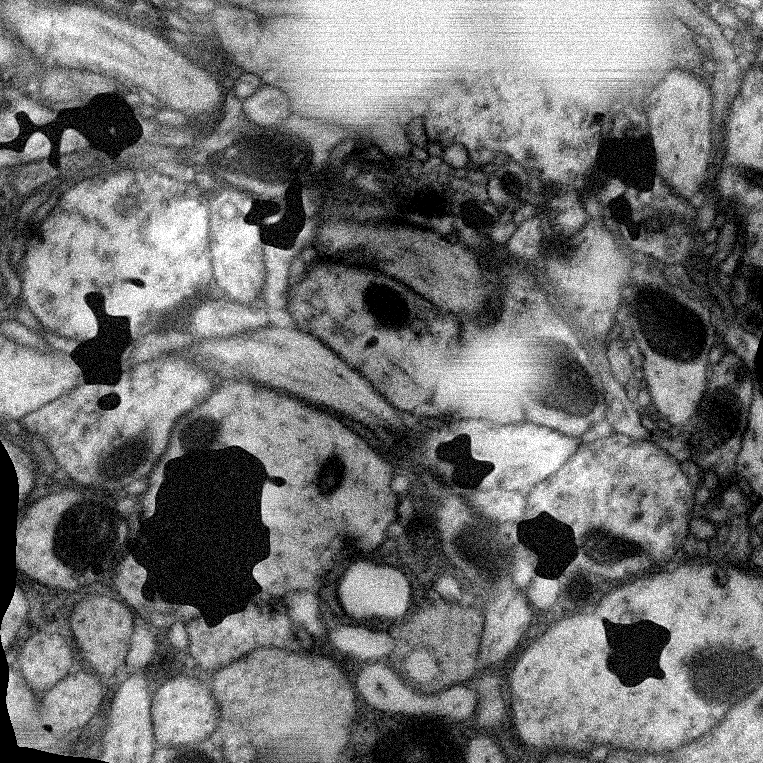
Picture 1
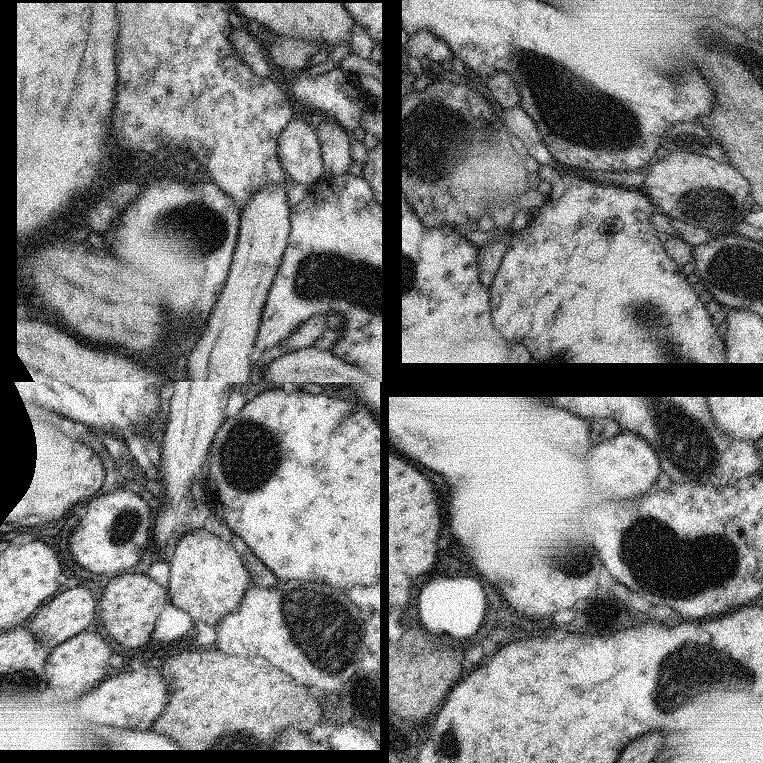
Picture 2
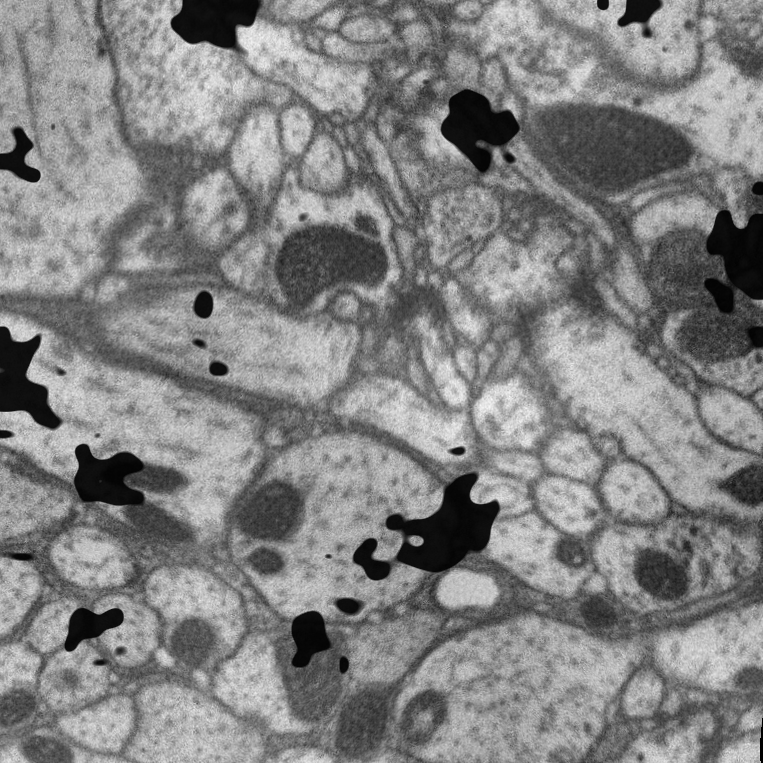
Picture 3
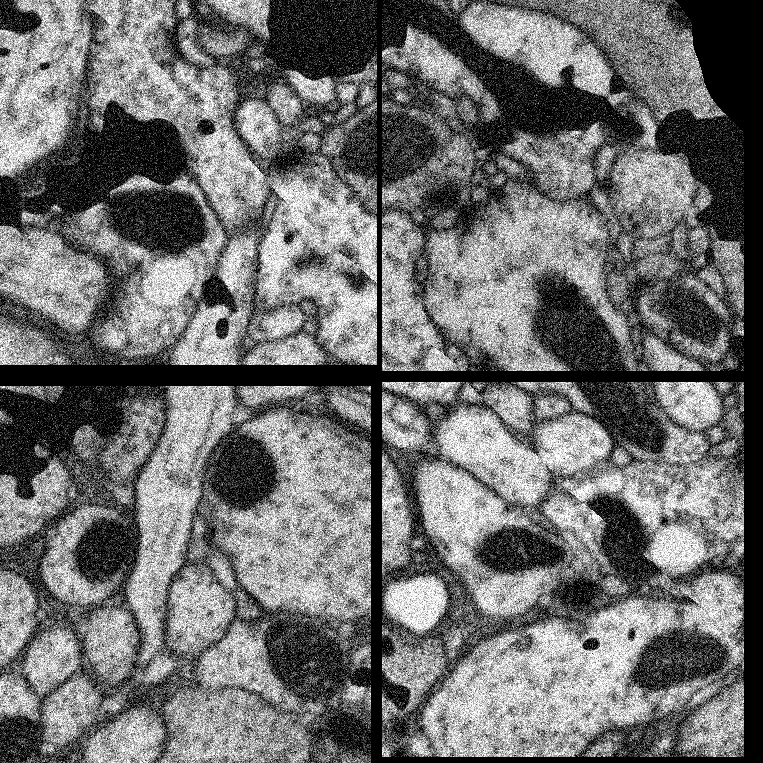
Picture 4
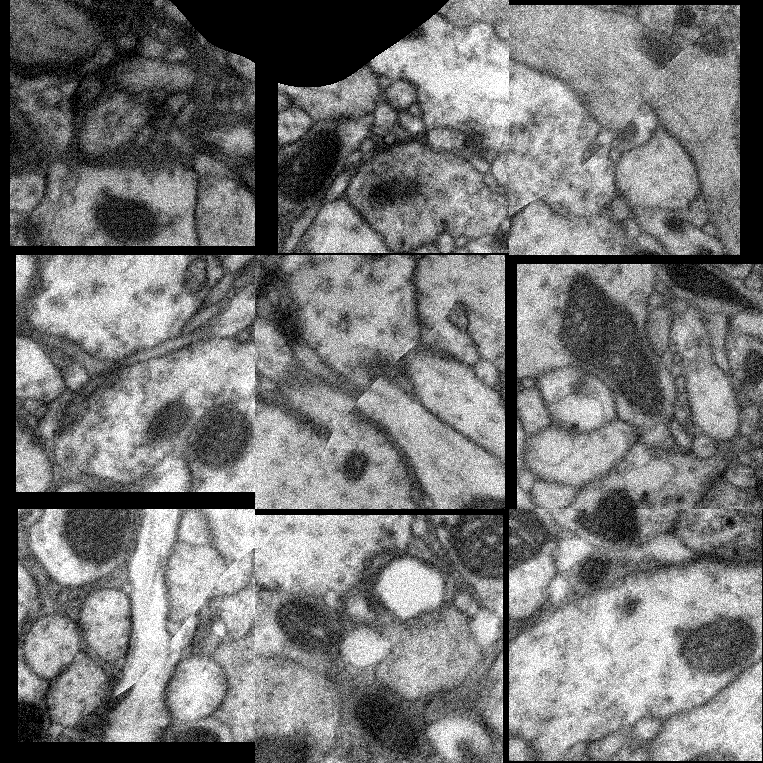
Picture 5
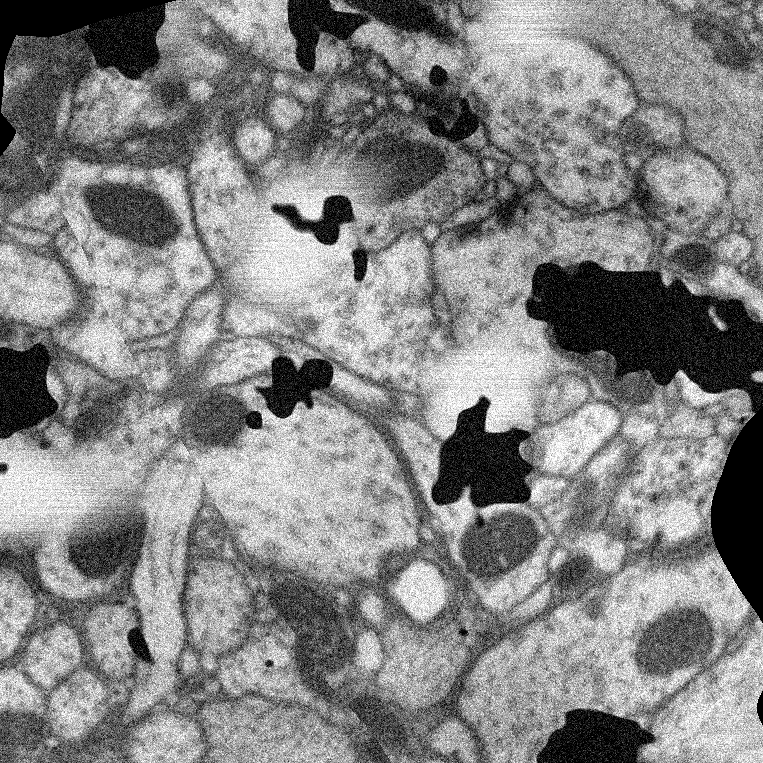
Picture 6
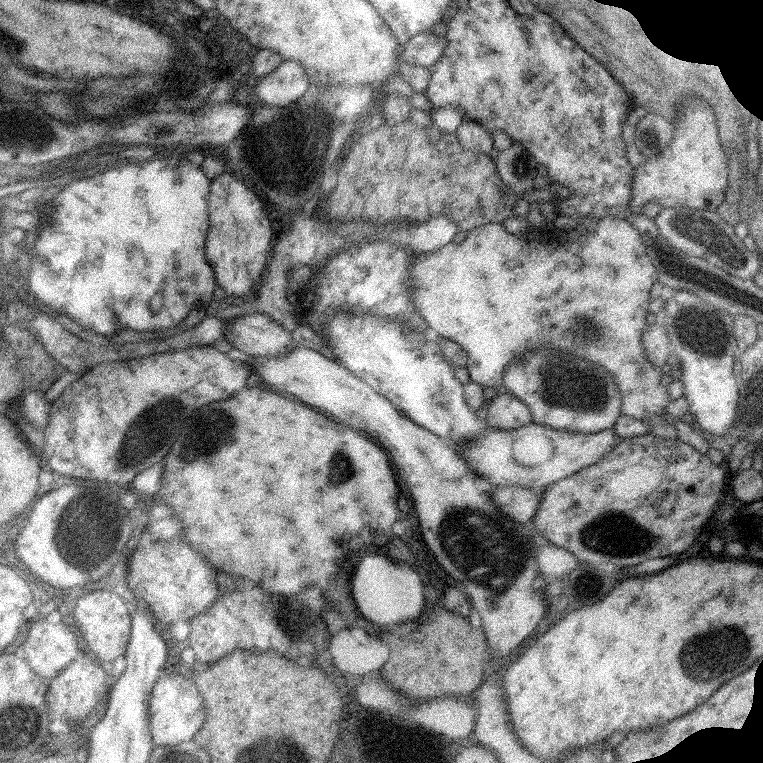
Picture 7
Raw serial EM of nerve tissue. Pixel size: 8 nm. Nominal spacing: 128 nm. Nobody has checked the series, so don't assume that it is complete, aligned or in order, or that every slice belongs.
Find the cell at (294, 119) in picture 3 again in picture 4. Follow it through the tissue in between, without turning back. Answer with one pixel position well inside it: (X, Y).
(260, 129)

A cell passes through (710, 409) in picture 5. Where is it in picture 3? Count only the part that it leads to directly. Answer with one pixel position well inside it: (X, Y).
(733, 418)

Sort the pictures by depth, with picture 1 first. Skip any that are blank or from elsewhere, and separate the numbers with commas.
1, 7, 5, 6, 4, 2, 3

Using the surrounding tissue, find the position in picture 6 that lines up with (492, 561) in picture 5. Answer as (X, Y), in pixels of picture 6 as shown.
(487, 567)

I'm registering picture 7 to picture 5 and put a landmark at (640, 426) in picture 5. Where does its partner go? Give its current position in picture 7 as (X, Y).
(643, 428)

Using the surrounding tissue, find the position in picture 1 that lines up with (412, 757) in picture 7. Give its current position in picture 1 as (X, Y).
(410, 749)

